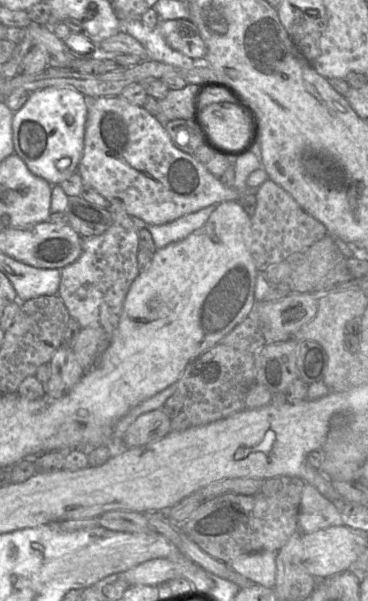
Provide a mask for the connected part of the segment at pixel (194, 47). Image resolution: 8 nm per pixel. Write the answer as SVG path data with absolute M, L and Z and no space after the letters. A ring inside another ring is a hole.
M188 19L161 20L158 29L174 50L194 59L204 59L206 46L197 26Z

